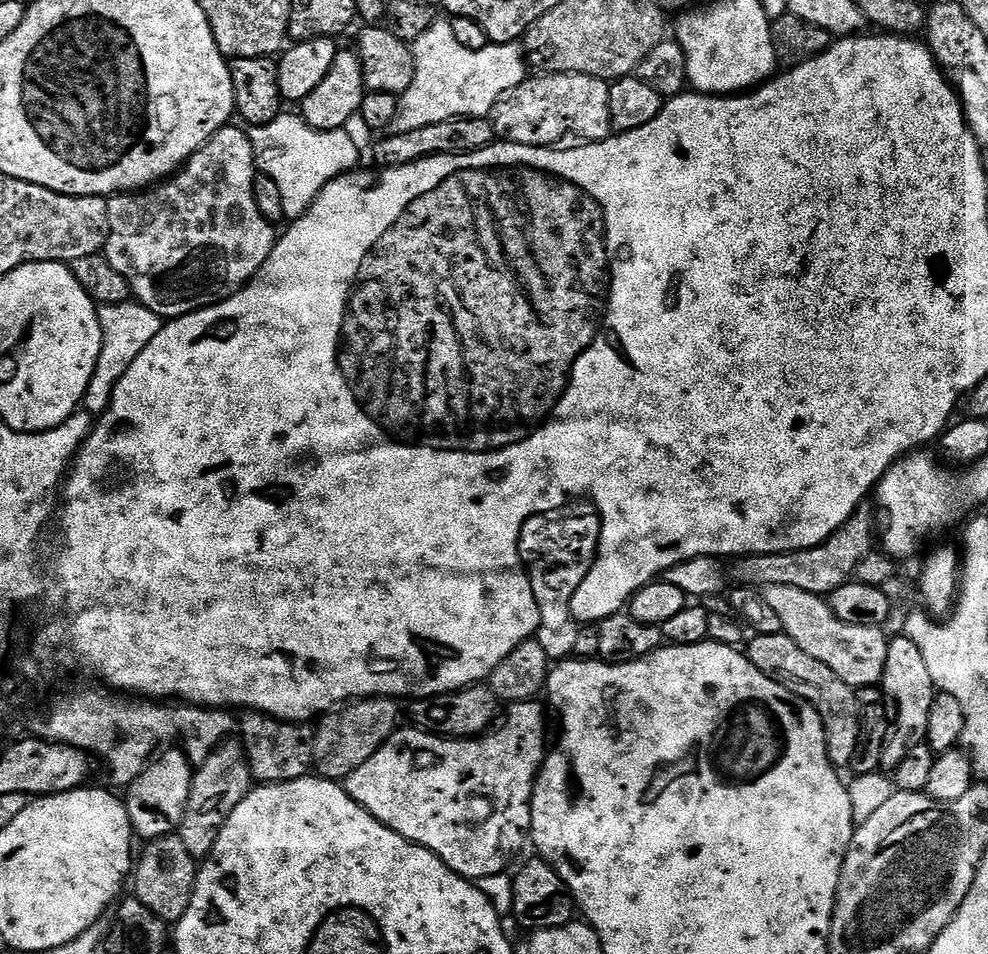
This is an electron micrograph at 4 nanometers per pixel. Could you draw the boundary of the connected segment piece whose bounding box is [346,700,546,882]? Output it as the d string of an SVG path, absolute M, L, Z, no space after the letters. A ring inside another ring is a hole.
M522 700L516 703L513 703L511 705L512 708L509 710L508 713L504 716L504 725L499 728L499 726L493 727L491 731L489 731L487 734L481 735L479 738L437 738L435 735L432 736L400 736L401 734L394 734L386 743L378 749L377 752L368 759L366 763L364 763L362 766L358 766L358 770L354 770L354 774L350 774L348 776L348 779L346 781L346 787L348 790L348 793L352 795L354 798L354 802L358 802L360 805L363 806L365 810L370 813L371 816L373 816L376 820L380 821L380 823L386 825L388 828L393 828L393 830L396 831L400 836L404 836L407 840L411 840L414 844L420 844L423 848L428 848L433 854L435 854L442 863L446 865L448 868L452 868L456 871L456 873L459 876L466 876L469 880L473 882L484 882L480 880L484 880L487 878L487 876L496 876L499 874L500 871L503 870L504 867L508 864L508 859L511 858L512 855L515 854L516 851L520 848L520 843L523 842L523 840L526 840L526 833L531 829L532 827L532 786L536 783L536 777L546 759L546 748L544 752L544 708L545 705L543 703L537 702L536 700ZM428 751L428 753L425 754L424 760L428 764L424 764L421 766L421 768L416 768L416 752L424 752Z

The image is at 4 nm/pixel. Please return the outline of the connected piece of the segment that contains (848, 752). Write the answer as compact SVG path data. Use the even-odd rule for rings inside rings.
M783 631L765 636L753 635L746 644L748 663L758 666L766 678L786 686L791 692L799 694L804 701L818 710L824 719L824 733L828 736L829 749L837 761L851 761L856 739L860 736L860 721L856 718L856 694L848 687L830 666L822 666L818 658L810 658L798 642L794 642ZM748 648L748 649L747 649ZM840 759L840 760L839 760Z

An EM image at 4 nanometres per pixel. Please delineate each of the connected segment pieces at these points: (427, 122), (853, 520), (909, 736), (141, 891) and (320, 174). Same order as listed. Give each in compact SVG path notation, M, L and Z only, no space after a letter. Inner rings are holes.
M433 19L430 30L410 46L416 73L410 90L399 97L400 108L392 119L392 132L422 130L422 126L434 126L434 122L459 116L487 117L503 96L526 79L524 50L519 43L489 42L482 50L466 50L454 38L451 19L444 19Z
M865 502L856 507L856 512L826 542L813 548L797 552L775 552L765 556L741 556L730 568L731 575L736 575L735 583L751 586L757 590L770 586L798 586L815 596L831 597L834 590L849 583L855 577L858 562L874 548L876 517L871 503Z
M892 638L888 641L882 681L882 691L887 703L894 709L894 731L891 733L890 742L884 745L884 760L888 762L903 760L908 755L910 746L917 743L916 736L925 735L934 695L930 670L926 670L922 662L922 650L918 650L912 640L899 639Z
M179 835L162 836L159 840L153 840L147 845L144 853L139 853L138 863L134 868L134 880L136 876L135 899L142 902L160 920L175 922L186 914L190 906L192 891L196 885L198 862L182 846Z
M288 110L281 111L274 122L254 124L247 129L256 155L256 167L263 175L274 178L274 183L282 193L285 217L303 216L331 180L337 180L359 165L356 163L360 160L360 148L348 131L347 127L338 130L314 130L314 126L305 122L303 116L291 116Z

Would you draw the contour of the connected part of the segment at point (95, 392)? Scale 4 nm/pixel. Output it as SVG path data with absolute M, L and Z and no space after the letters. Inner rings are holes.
M139 302L106 304L99 309L99 314L100 325L104 331L104 345L83 402L83 407L92 414L103 414L108 411L114 390L120 379L126 374L126 370L130 370L134 360L146 350L146 346L150 346L150 342L154 342L156 335L165 326L162 317L154 314L154 310L150 310Z

